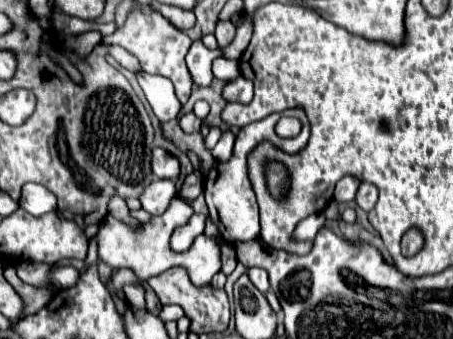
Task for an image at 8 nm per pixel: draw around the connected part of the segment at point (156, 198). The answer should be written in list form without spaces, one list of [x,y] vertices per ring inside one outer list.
[[[156,179],[150,183],[140,197],[142,209],[146,209],[150,215],[162,215],[166,211],[166,205],[170,205],[172,199],[176,199],[176,183],[168,179]]]

